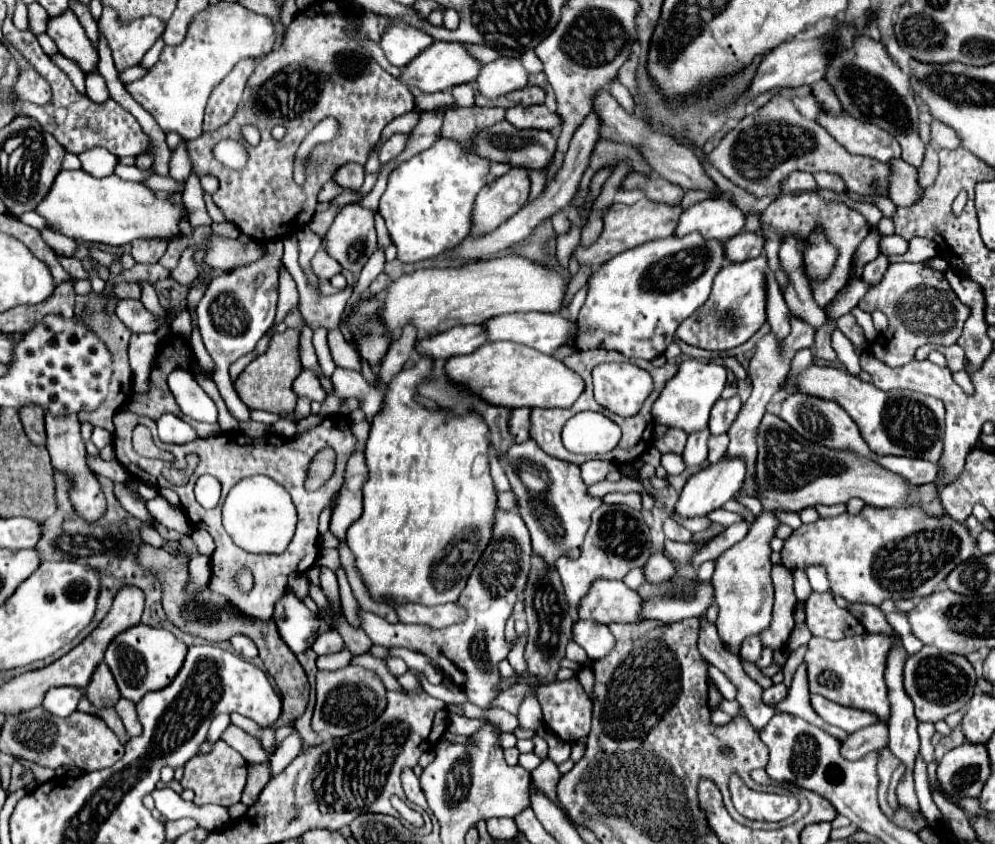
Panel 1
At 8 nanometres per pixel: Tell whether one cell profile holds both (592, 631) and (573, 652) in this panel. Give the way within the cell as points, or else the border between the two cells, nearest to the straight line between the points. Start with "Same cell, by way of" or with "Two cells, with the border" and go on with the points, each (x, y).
Two cells, with the border (572, 638), (587, 652), (589, 658)

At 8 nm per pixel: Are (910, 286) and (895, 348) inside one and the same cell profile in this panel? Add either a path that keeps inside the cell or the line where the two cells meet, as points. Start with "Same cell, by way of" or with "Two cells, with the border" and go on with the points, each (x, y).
Same cell, by way of (899, 291), (896, 348)

